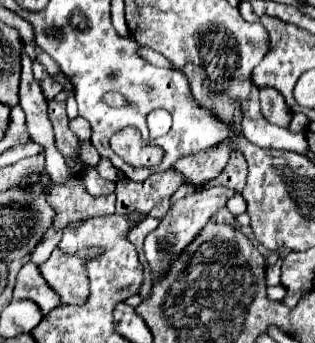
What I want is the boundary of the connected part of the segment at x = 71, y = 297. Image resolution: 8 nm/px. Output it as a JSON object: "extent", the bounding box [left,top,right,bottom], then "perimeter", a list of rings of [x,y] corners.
{"extent":[40,249,88,304],"perimeter":[[[55,249],[52,256],[40,264],[40,272],[60,296],[62,304],[84,304],[88,296],[88,276],[82,256],[70,256]]]}

